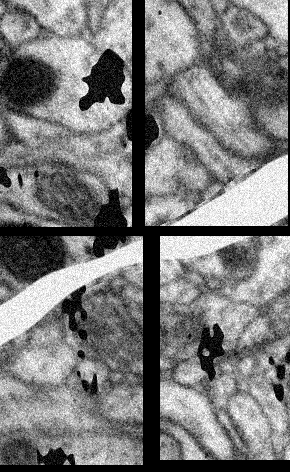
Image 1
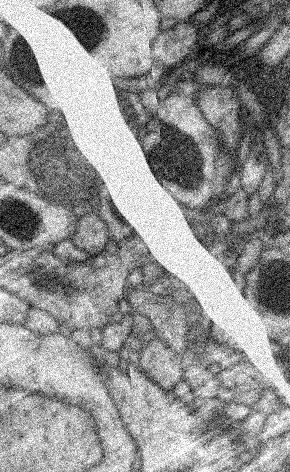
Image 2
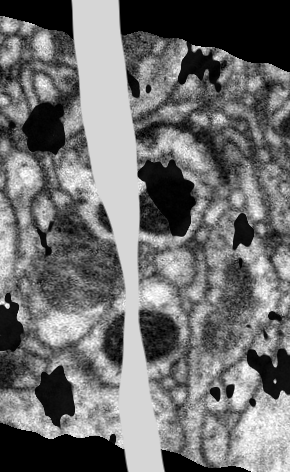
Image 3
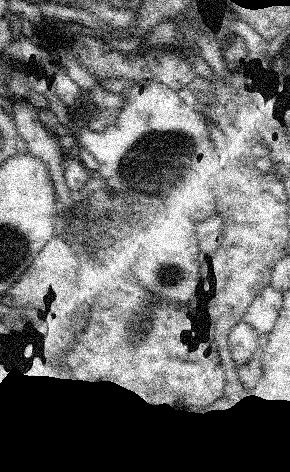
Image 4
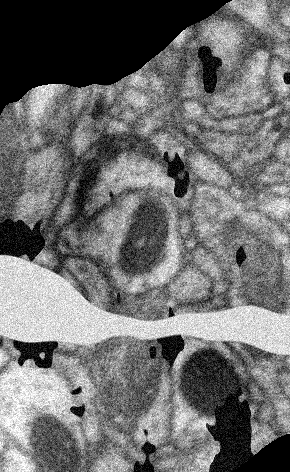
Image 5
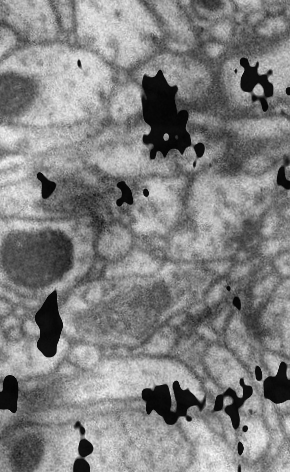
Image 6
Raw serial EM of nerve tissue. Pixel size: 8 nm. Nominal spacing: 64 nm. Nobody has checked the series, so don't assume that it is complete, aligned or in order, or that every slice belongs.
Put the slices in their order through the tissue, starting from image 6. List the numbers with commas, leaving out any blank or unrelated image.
6, 1, 5, 3, 2, 4

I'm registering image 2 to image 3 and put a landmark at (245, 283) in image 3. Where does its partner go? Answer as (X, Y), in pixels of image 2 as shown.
(85, 296)

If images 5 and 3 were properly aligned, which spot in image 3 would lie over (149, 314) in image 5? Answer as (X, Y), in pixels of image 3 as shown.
(108, 266)

